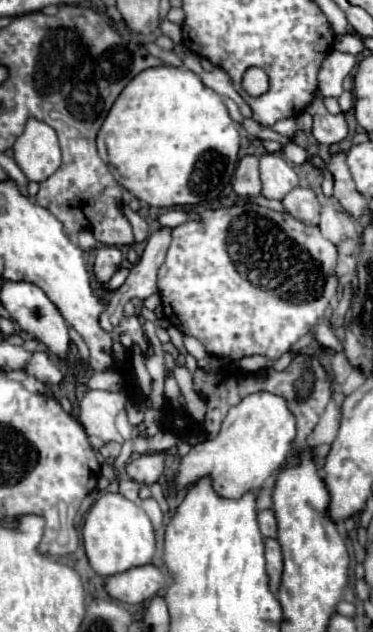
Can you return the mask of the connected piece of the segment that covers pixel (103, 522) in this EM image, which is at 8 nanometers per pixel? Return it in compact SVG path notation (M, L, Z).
M104 493L90 507L82 525L82 539L90 567L102 577L110 577L138 565L148 565L156 551L156 537L148 515L142 507L120 493Z

